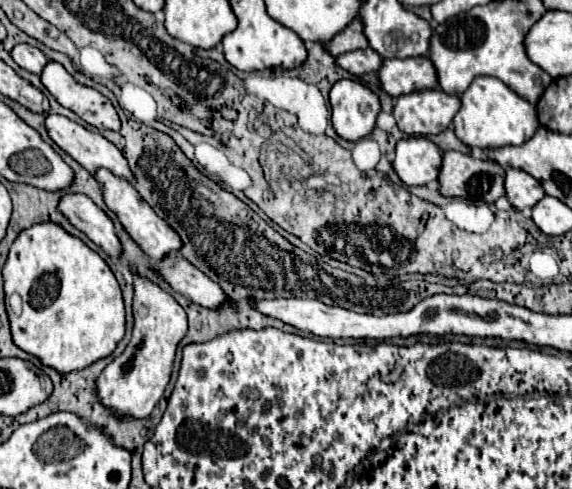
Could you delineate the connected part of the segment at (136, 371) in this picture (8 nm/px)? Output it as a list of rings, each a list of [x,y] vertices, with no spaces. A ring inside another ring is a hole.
[[[134,275],[134,331],[128,349],[122,351],[96,379],[96,395],[104,409],[122,419],[146,419],[160,401],[172,371],[176,345],[186,335],[186,313],[174,297],[158,285]]]

